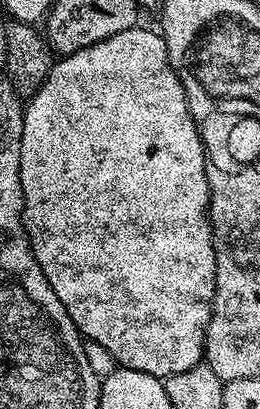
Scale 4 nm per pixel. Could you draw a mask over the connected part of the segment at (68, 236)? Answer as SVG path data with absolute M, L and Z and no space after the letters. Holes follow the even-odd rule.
M136 26L129 30L121 30L121 34L113 34L113 38L105 38L85 50L77 50L73 54L54 61L52 70L48 77L45 78L44 84L40 86L35 96L32 96L32 98L26 101L23 110L23 133L21 134L21 150L19 151L21 154L21 166L19 167L19 173L21 174L21 190L23 191L23 222L27 226L27 237L31 243L31 249L37 258L37 262L41 266L41 270L45 274L45 278L49 278L49 286L53 286L53 294L57 294L57 298L61 298L61 306L65 306L69 318L73 318L73 322L79 328L79 335L87 340L97 342L101 346L105 346L105 350L109 350L109 354L113 354L116 365L120 368L141 370L150 376L166 378L171 375L181 374L183 371L197 366L204 359L203 343L207 337L207 327L211 321L211 300L215 297L215 251L213 250L213 238L211 237L211 191L209 190L209 182L207 181L208 159L203 147L204 137L201 135L201 129L199 125L196 124L193 114L189 110L189 102L185 98L185 90L173 70L162 35L160 35L158 31L152 30L152 32L150 32L149 29L143 27L144 26ZM127 222L133 222L133 230L137 228L137 234L139 234L139 236L149 236L149 240L151 240L151 238L157 238L157 240L161 242L161 244L153 244L153 246L159 246L159 250L167 250L165 254L171 256L171 260L173 260L173 274L175 274L175 266L177 266L177 274L179 274L179 264L181 264L181 284L167 284L167 288L163 288L165 284L159 284L159 288L157 288L157 284L155 284L155 288L145 288L147 292L151 292L151 296L147 296L147 298L151 298L151 300L145 302L147 306L131 306L133 310L109 310L111 306L107 306L107 282L103 282L103 302L105 302L105 304L101 304L101 238L119 238L121 234L127 234L127 230L125 230Z

